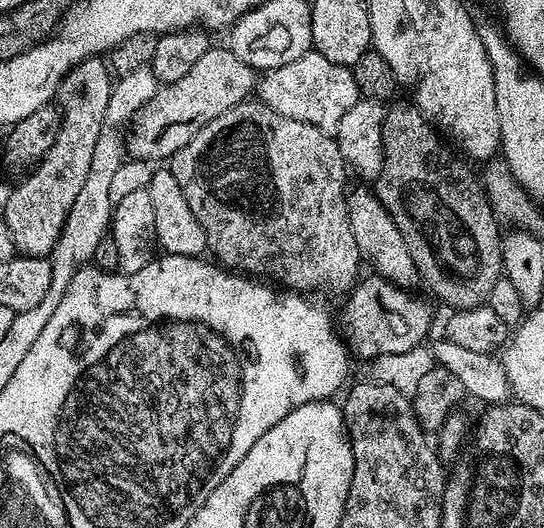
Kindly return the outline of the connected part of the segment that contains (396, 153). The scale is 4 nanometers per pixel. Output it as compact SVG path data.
M412 102L396 103L386 110L383 121L383 169L375 181L379 201L383 209L391 213L391 221L395 221L399 233L403 233L403 241L407 241L407 249L411 252L411 261L415 261L415 269L421 275L421 283L429 286L449 309L462 311L480 307L486 302L495 283L503 278L503 231L497 222L495 208L485 196L478 172L473 172L460 154L452 155L441 144L442 136L424 113Z

